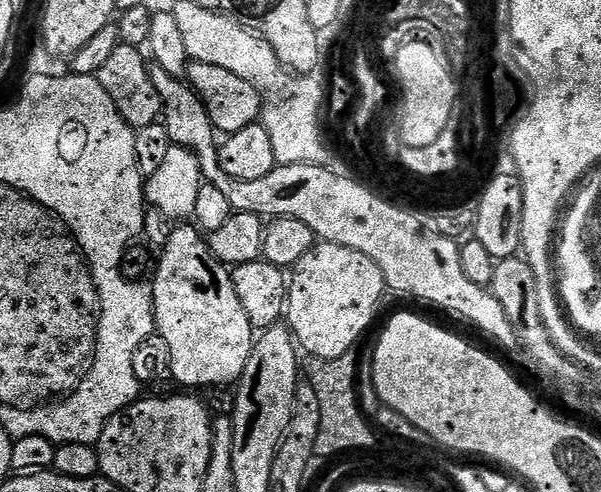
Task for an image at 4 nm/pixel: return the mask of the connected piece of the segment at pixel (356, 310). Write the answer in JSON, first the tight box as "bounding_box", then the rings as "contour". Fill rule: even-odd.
{"bounding_box":[286,243,386,358],"contour":[[[317,243],[291,269],[286,324],[297,345],[308,356],[342,358],[361,343],[386,293],[382,270],[366,254],[341,244]],[[357,343],[357,344],[356,344]],[[356,344],[356,345],[355,345]]]}

